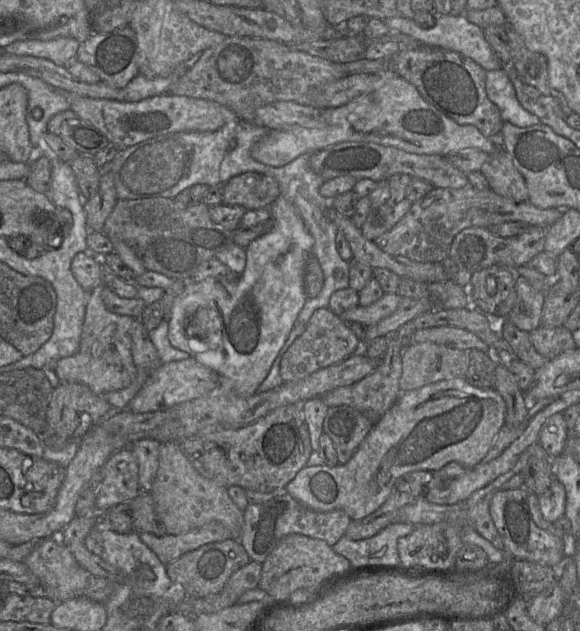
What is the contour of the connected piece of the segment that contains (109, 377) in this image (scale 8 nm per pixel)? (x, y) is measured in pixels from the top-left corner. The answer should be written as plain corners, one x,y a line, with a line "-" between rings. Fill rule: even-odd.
99,285
89,293
77,353
54,364
54,371
61,382
84,384
98,395
128,387
135,380
137,373
131,352
131,328
135,318
109,311
101,296
102,288
103,285

